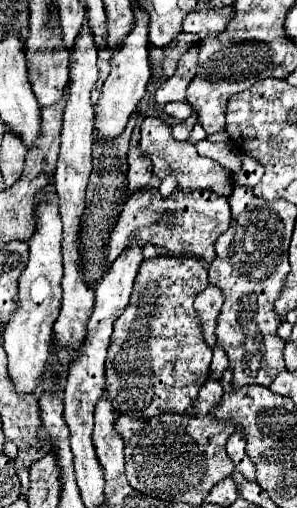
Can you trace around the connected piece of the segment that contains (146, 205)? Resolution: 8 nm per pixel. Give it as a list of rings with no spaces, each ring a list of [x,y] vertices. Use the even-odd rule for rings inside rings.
[[[156,187],[138,189],[128,197],[120,219],[114,225],[106,259],[112,263],[128,245],[144,247],[152,243],[174,255],[192,255],[204,263],[210,263],[214,259],[214,243],[220,233],[228,229],[230,219],[232,215],[228,197],[220,197],[210,189],[196,189],[196,193],[184,193],[182,189],[176,189],[168,199],[164,199]]]

